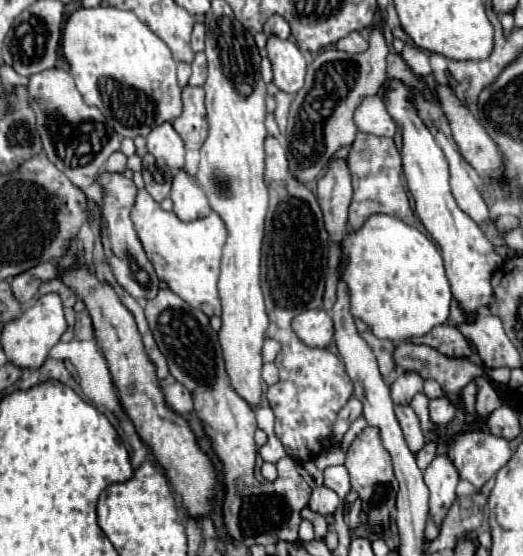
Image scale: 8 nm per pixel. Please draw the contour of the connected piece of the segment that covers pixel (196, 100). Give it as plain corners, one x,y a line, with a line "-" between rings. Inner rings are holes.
184,87
182,89
184,111
174,119
174,129
184,139
186,149
200,149
206,141
206,107
204,107
204,89
202,87

